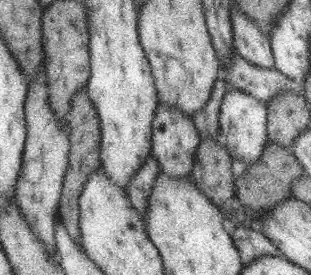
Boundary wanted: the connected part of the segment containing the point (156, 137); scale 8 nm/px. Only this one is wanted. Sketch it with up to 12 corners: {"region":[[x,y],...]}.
{"region":[[157,101],[152,147],[162,175],[190,178],[201,141],[191,116]]}

